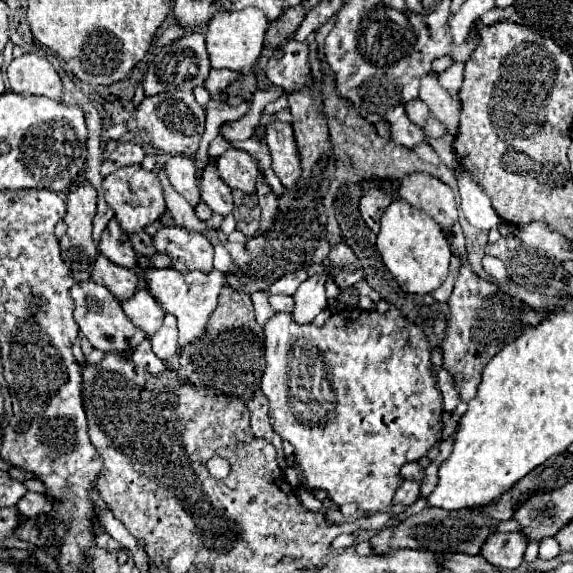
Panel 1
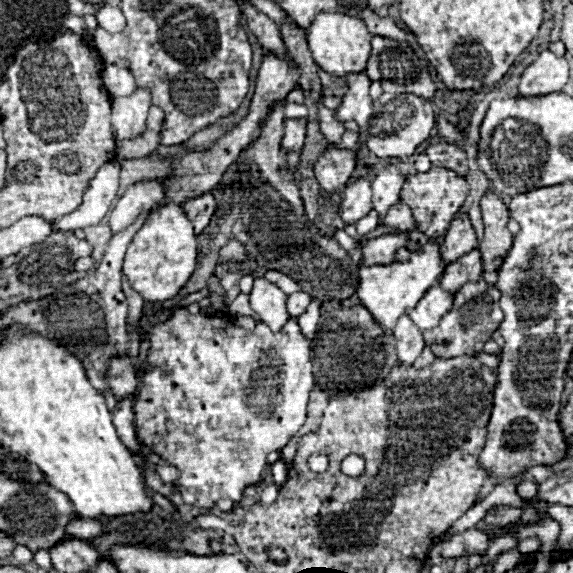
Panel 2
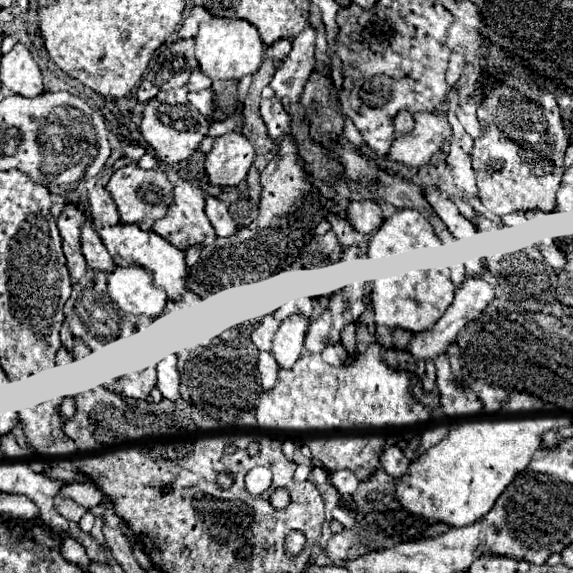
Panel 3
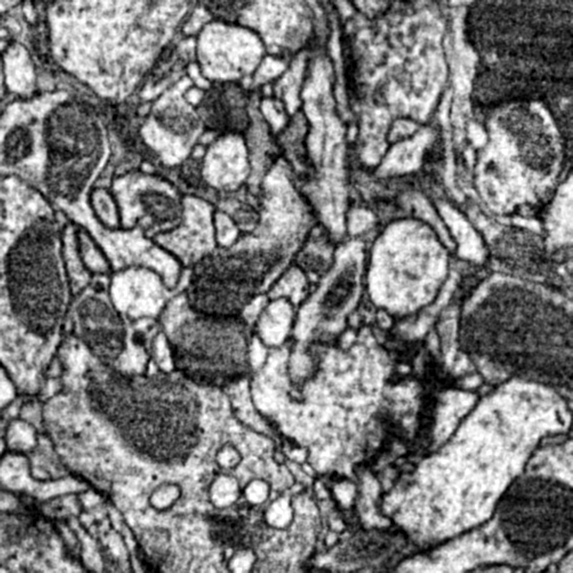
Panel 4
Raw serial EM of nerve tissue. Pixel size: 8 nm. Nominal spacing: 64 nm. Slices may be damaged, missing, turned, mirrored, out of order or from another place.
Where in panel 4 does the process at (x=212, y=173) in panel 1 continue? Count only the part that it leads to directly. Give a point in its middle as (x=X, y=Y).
(x=227, y=232)

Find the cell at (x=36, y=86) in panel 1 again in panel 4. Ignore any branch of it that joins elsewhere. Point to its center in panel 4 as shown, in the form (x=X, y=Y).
(x=20, y=71)

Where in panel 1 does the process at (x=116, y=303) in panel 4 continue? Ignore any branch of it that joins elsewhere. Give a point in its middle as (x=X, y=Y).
(x=141, y=309)

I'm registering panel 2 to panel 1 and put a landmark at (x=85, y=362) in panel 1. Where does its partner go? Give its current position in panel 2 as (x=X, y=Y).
(x=487, y=362)

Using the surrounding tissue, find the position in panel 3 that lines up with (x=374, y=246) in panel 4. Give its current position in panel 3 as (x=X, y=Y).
(x=372, y=243)

